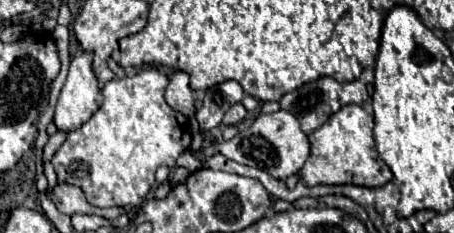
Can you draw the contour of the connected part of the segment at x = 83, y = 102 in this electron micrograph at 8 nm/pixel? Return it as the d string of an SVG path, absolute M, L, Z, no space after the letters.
M77 51L71 61L69 75L53 115L53 123L59 131L69 133L79 129L103 103L91 61L91 53L87 51Z

